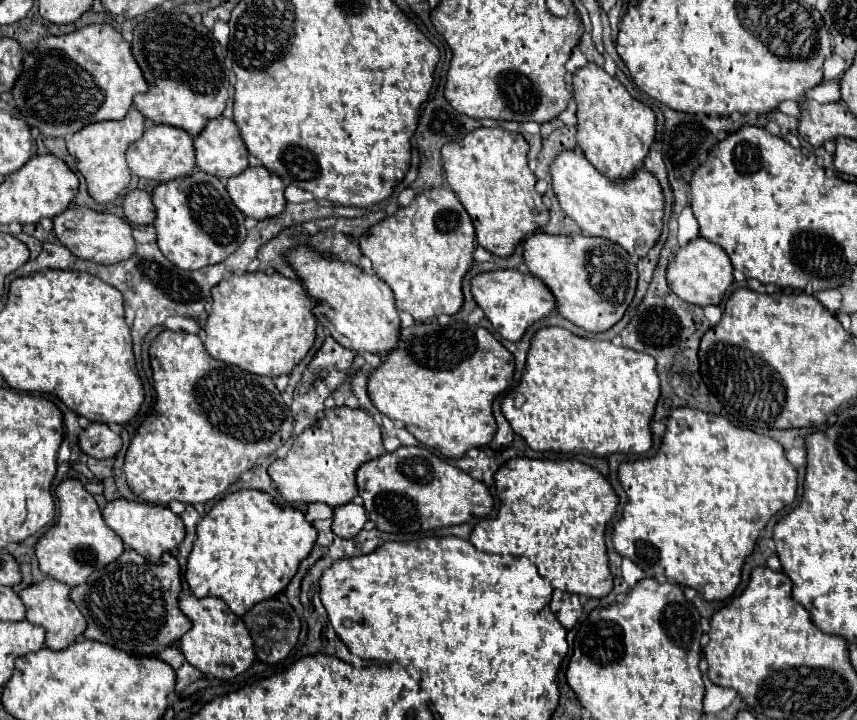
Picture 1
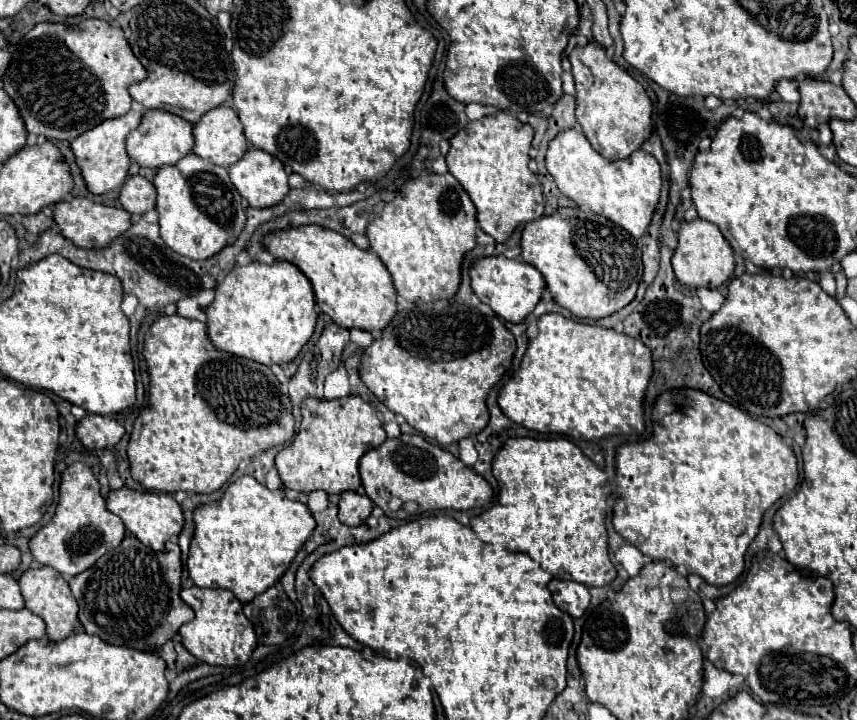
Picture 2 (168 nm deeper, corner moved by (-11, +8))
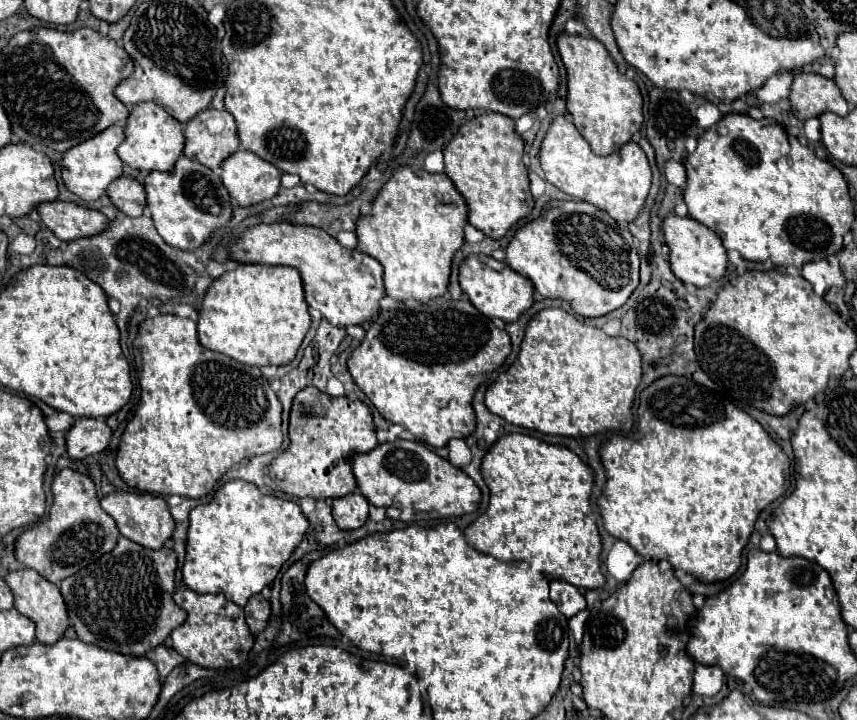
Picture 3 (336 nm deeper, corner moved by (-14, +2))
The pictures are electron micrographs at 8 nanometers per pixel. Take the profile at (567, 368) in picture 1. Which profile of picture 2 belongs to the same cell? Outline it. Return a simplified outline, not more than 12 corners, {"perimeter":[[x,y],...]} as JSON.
{"perimeter":[[538,320],[498,406],[574,440],[644,432],[640,340]]}

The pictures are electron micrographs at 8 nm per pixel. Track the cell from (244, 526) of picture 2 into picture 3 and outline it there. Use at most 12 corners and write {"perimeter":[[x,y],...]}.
{"perimeter":[[231,480],[189,514],[183,582],[245,606],[307,528]]}

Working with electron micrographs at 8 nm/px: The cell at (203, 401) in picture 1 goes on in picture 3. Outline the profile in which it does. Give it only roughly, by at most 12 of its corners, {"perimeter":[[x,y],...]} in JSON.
{"perimeter":[[147,318],[141,400],[117,470],[131,488],[203,498],[281,448],[259,368]]}

